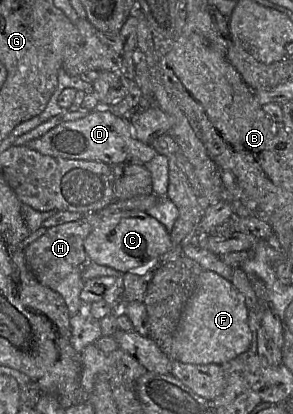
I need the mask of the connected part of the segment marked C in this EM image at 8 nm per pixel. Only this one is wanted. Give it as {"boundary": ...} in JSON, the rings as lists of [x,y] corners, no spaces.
{"boundary":[[[129,210],[110,215],[94,212],[84,214],[83,217],[92,226],[84,241],[88,260],[113,268],[122,274],[138,273],[146,269],[171,247],[171,238],[165,226],[146,212]]]}

